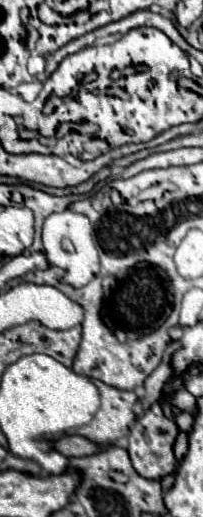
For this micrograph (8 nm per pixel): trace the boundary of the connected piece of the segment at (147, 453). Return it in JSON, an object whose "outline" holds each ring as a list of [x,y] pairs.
{"outline":[[[157,401],[149,411],[145,411],[131,427],[131,433],[129,433],[129,445],[127,445],[127,453],[131,457],[131,463],[135,467],[135,471],[145,477],[145,479],[151,479],[151,481],[159,481],[161,477],[165,475],[171,475],[177,471],[177,459],[173,455],[173,443],[175,443],[175,437],[179,435],[179,427],[169,421],[165,415],[163,415],[163,409],[161,409],[161,403]]]}

